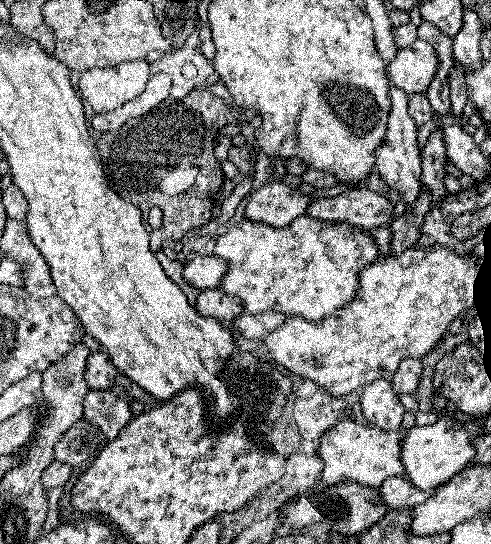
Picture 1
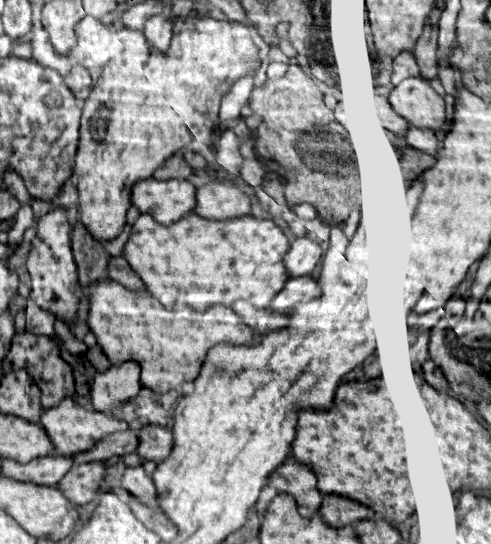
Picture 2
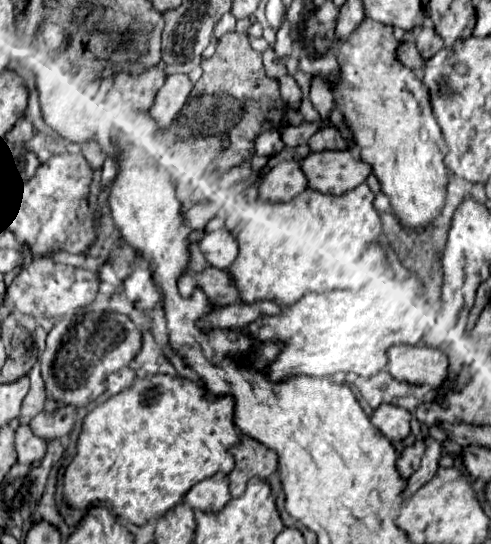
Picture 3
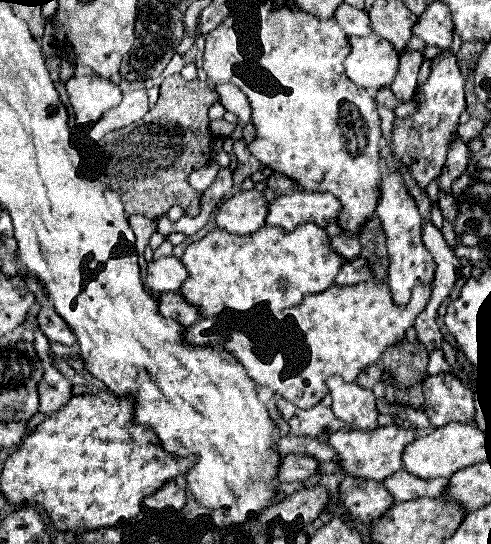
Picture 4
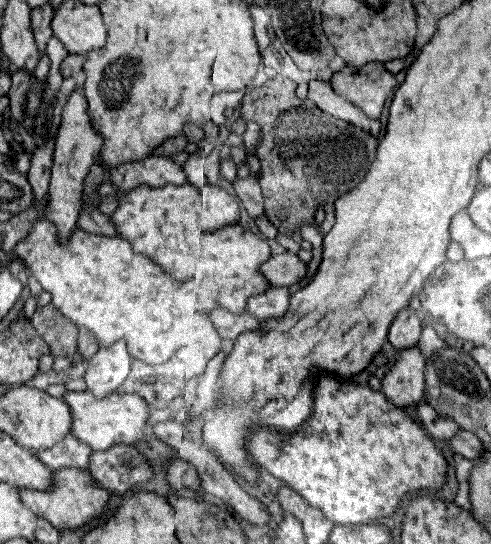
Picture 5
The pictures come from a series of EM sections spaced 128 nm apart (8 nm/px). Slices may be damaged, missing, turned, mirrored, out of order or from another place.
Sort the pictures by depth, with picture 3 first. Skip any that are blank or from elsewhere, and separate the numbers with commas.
3, 2, 4, 5, 1

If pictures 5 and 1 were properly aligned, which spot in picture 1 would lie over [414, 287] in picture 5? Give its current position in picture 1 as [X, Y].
[88, 320]

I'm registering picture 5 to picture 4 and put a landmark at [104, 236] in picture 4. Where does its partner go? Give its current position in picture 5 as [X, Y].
[356, 234]

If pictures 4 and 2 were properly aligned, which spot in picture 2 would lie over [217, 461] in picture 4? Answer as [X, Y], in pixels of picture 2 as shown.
[238, 445]

